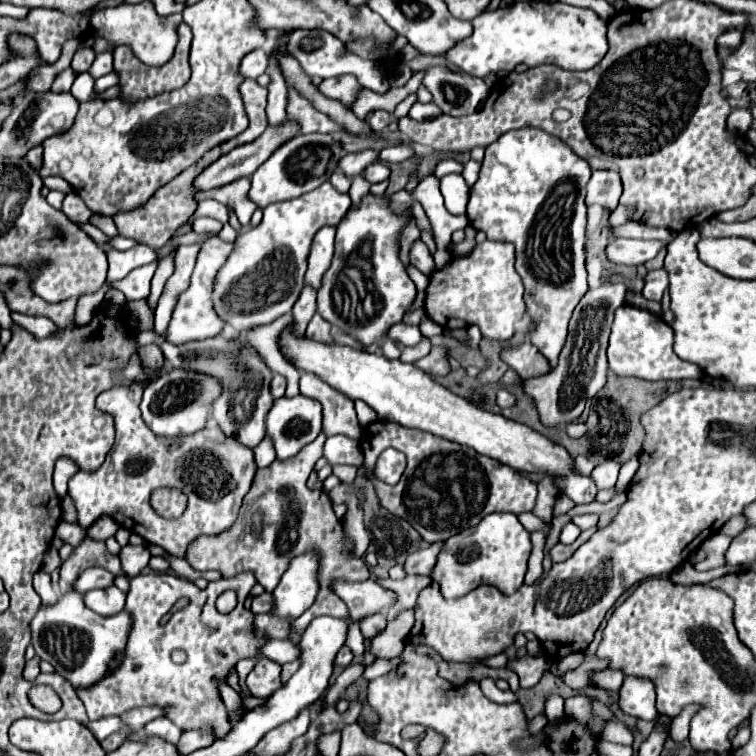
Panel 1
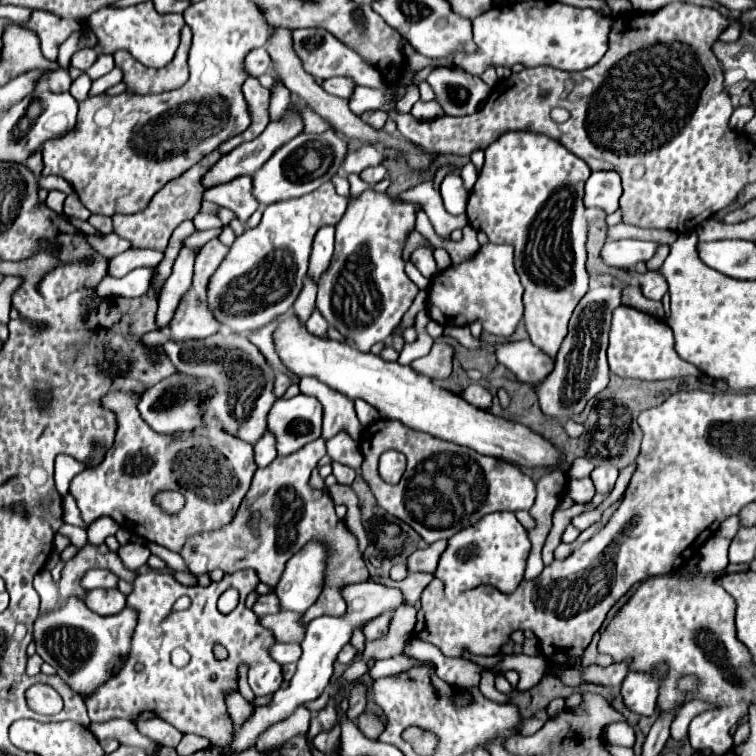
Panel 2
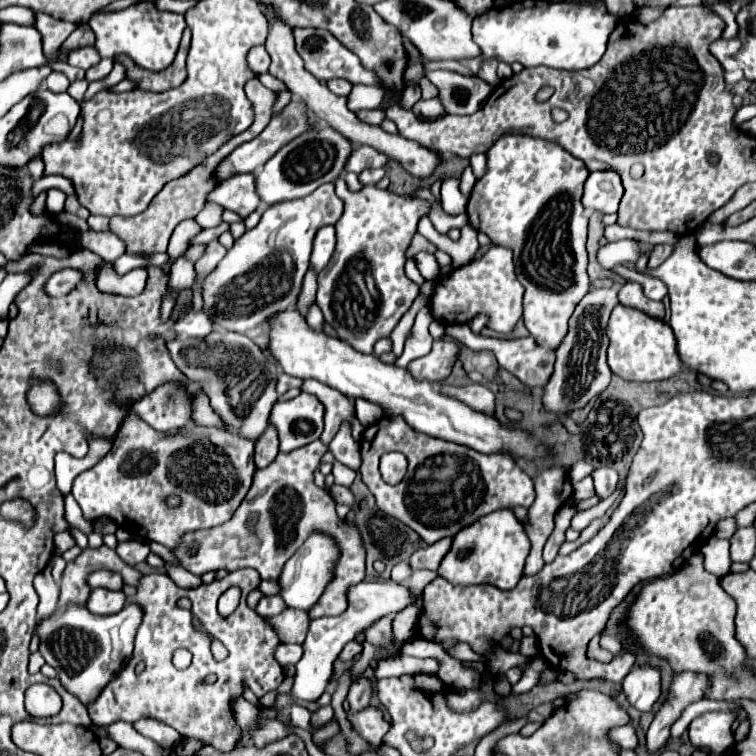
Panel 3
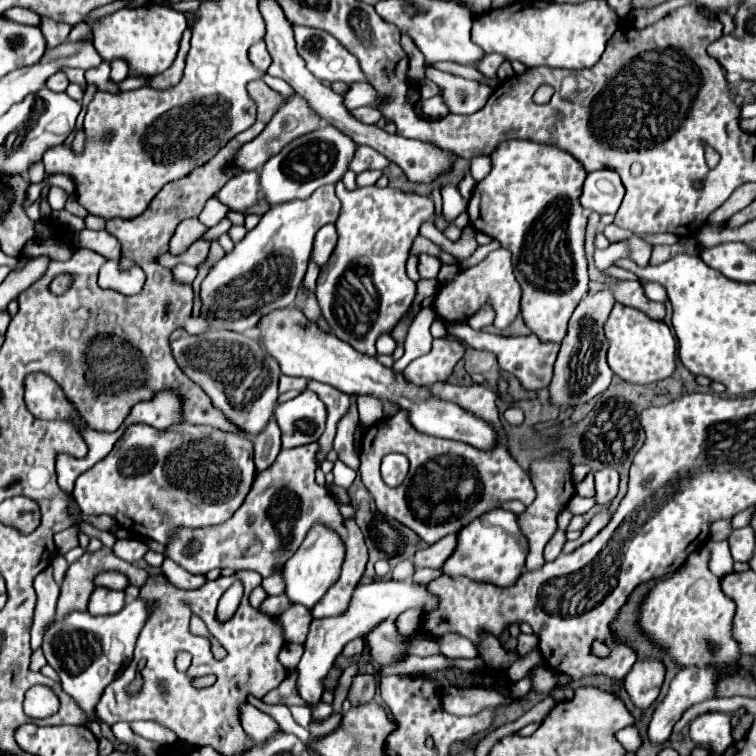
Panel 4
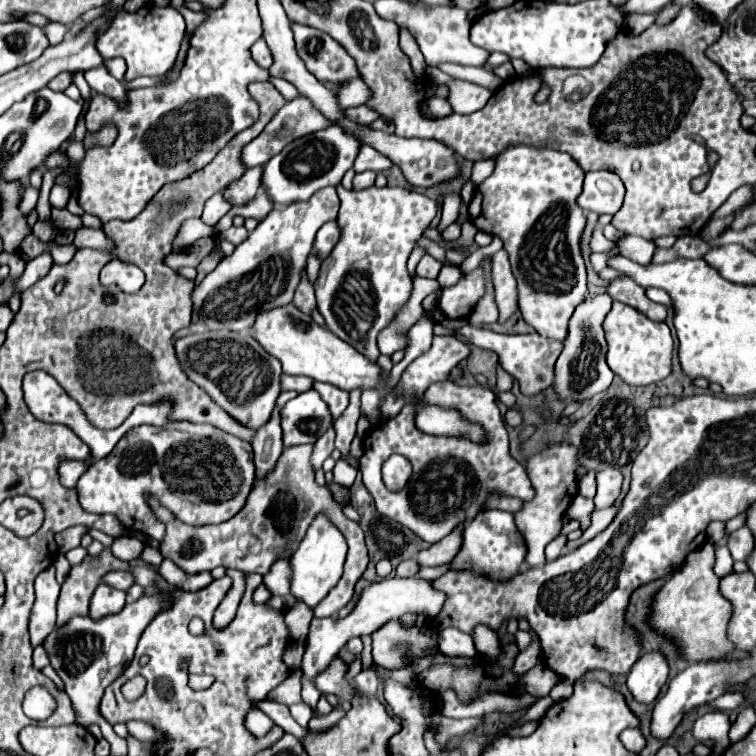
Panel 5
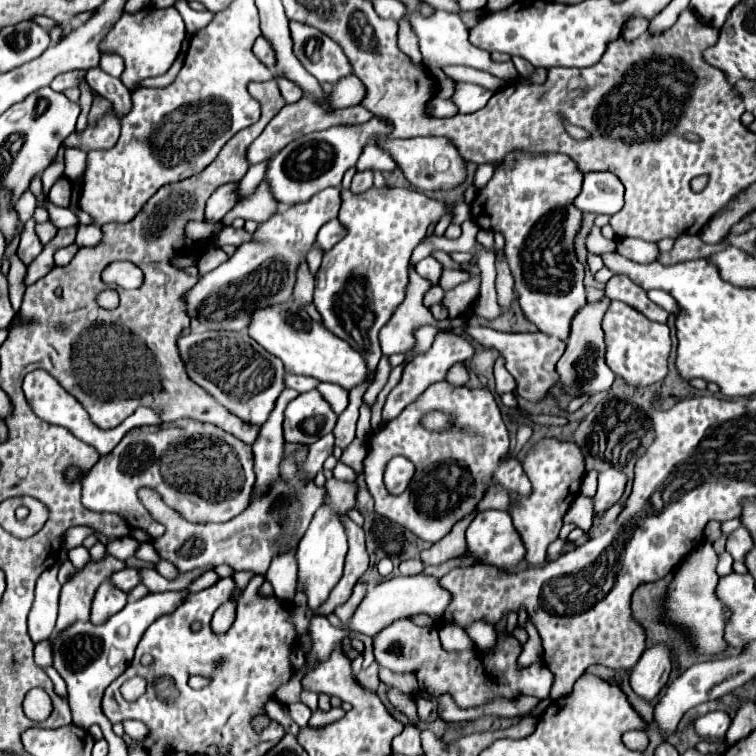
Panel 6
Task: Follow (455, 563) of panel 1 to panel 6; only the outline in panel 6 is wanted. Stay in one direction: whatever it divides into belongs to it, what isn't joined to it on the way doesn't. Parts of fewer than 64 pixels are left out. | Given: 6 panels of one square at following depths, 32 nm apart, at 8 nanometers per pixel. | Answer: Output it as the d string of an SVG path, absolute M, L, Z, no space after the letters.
M504 510L480 512L466 530L470 556L488 562L500 570L512 570L524 558L524 544L512 526L510 514Z

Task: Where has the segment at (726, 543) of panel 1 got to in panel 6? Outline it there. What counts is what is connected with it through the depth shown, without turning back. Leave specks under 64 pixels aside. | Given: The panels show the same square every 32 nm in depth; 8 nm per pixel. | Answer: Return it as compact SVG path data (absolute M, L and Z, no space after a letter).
M724 552L724 554L720 554L720 560L718 560L718 565L716 571L719 576L724 576L733 572L733 563L734 560L728 552Z

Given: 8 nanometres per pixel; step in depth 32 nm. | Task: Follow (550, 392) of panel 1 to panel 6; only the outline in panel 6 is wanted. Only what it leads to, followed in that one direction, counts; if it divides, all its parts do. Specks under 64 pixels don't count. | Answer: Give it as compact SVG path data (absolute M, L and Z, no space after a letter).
M602 298L598 304L586 304L574 318L572 322L572 332L570 338L566 342L566 352L558 362L558 374L560 374L560 384L566 388L566 392L570 392L574 398L582 396L582 394L590 394L590 392L602 392L608 390L614 384L614 372L606 366L604 362L604 352L606 352L606 344L604 344L604 332L602 332L602 316L608 308L610 300Z

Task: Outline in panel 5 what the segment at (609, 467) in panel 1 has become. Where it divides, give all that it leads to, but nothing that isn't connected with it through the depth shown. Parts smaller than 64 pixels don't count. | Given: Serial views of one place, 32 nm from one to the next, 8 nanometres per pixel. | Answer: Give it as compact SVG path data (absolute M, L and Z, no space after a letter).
M606 468L606 470L598 472L596 480L598 480L598 492L594 496L596 508L612 506L622 490L622 480L624 480L622 472L616 468Z

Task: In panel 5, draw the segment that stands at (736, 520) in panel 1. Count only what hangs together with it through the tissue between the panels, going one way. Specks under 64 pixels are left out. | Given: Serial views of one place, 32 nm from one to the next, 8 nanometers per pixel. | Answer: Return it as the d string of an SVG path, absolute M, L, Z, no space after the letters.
M710 522L706 532L708 532L708 540L710 540L710 542L718 542L722 536L726 536L726 532L724 532L724 522Z

